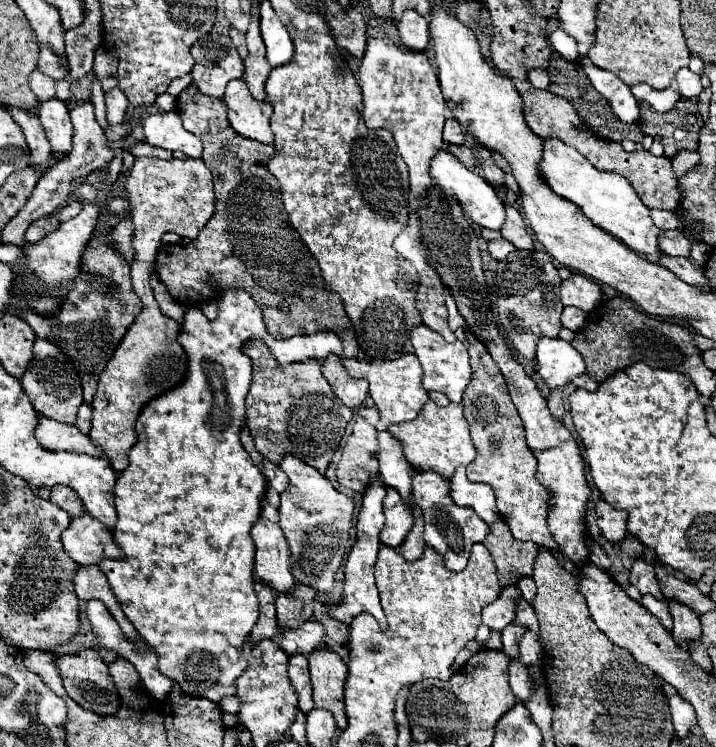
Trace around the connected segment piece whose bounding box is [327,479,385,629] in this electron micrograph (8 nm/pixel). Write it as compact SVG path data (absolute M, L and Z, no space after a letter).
M381 479L371 481L371 485L367 487L367 493L363 497L363 507L359 511L357 517L357 541L347 557L345 563L345 585L343 585L343 597L339 603L329 605L327 607L327 615L343 625L351 625L351 621L359 615L359 613L369 613L379 621L379 627L385 629L385 613L381 609L379 603L379 593L375 587L375 577L373 577L373 569L375 569L375 561L377 561L377 553L379 553L379 533L383 529L385 517L383 517L383 497L385 497L385 485L381 483Z

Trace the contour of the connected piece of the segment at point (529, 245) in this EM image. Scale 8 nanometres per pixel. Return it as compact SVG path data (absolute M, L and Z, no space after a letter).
M507 207L507 221L501 229L503 237L507 241L511 241L517 249L527 249L527 251L535 251L535 239L533 235L529 233L529 227L527 227L527 221L523 219L523 215L513 209L513 207Z

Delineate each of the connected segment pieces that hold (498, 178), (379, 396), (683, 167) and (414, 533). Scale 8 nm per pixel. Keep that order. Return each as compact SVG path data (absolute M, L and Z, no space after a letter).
M477 145L477 153L479 153L479 163L481 163L481 169L483 169L485 179L487 179L497 191L501 191L501 187L503 187L503 171L495 165L495 161L493 161L493 157L491 157L491 151L485 149L483 145Z
M403 353L401 357L389 361L383 359L377 363L377 375L373 373L363 373L363 377L369 379L369 395L375 401L375 407L381 413L381 419L377 423L377 431L385 431L389 425L393 423L401 423L401 421L413 421L423 405L429 401L429 393L423 389L421 379L423 379L423 371L419 369L419 359L413 353Z
M679 151L671 159L671 165L673 165L673 171L677 177L683 177L683 173L691 171L697 163L699 163L699 153L691 153L691 151Z
M415 509L415 523L413 523L413 529L409 531L407 539L403 541L403 545L399 547L405 561L417 561L421 555L423 555L423 549L425 549L425 541L423 541L423 515L419 509Z

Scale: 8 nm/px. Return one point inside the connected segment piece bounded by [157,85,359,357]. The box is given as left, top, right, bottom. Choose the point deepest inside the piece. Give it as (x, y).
(249, 240)

